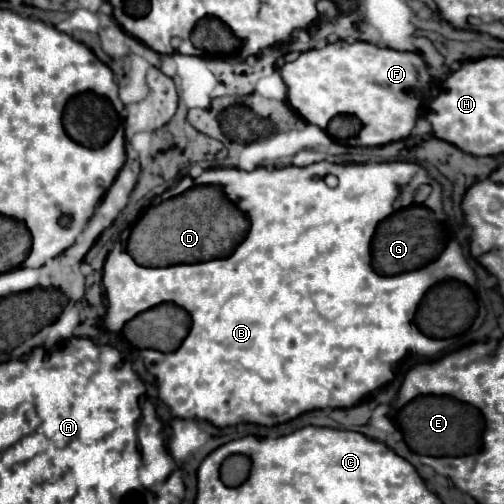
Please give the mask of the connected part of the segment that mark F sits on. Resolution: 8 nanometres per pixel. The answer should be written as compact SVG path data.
M336 42L326 44L324 48L312 48L302 52L296 60L284 62L280 66L280 76L288 90L290 108L308 124L326 128L328 122L338 114L356 116L362 122L360 132L346 140L350 146L382 146L400 138L406 138L418 120L418 108L422 102L422 90L432 82L424 60L416 52L398 52L390 48L378 48L368 42Z

